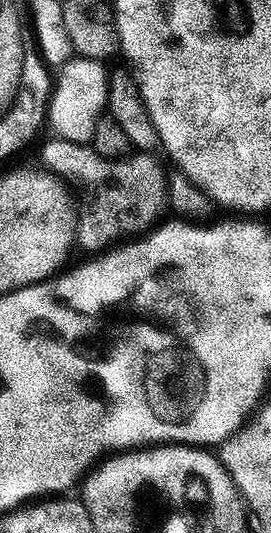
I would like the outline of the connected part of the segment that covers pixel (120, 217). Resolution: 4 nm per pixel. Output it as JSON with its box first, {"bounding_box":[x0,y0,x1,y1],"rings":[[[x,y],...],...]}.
{"bounding_box":[41,136,167,252],"rings":[[[58,136],[52,139],[52,142],[47,142],[43,146],[43,165],[41,166],[44,171],[50,172],[66,183],[77,195],[75,240],[78,249],[87,250],[83,252],[101,252],[126,236],[133,236],[144,231],[160,217],[158,214],[165,210],[167,174],[159,167],[155,156],[147,152],[135,152],[125,158],[102,158],[90,144],[70,142]]]}

